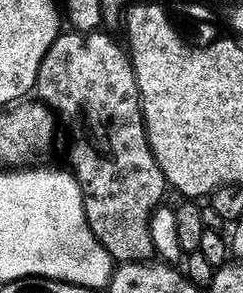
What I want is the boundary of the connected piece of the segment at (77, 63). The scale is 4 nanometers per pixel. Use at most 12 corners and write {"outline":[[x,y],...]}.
{"outline":[[61,31],[34,92],[76,127],[70,171],[94,238],[153,259],[166,181],[132,60]]}

